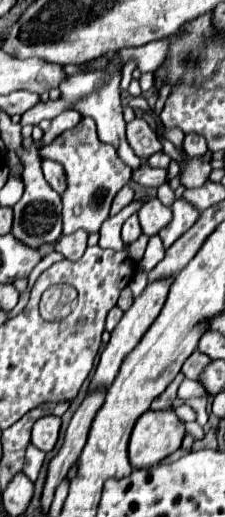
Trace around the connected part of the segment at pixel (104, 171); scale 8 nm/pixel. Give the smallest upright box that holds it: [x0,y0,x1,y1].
[39,117,133,235]

